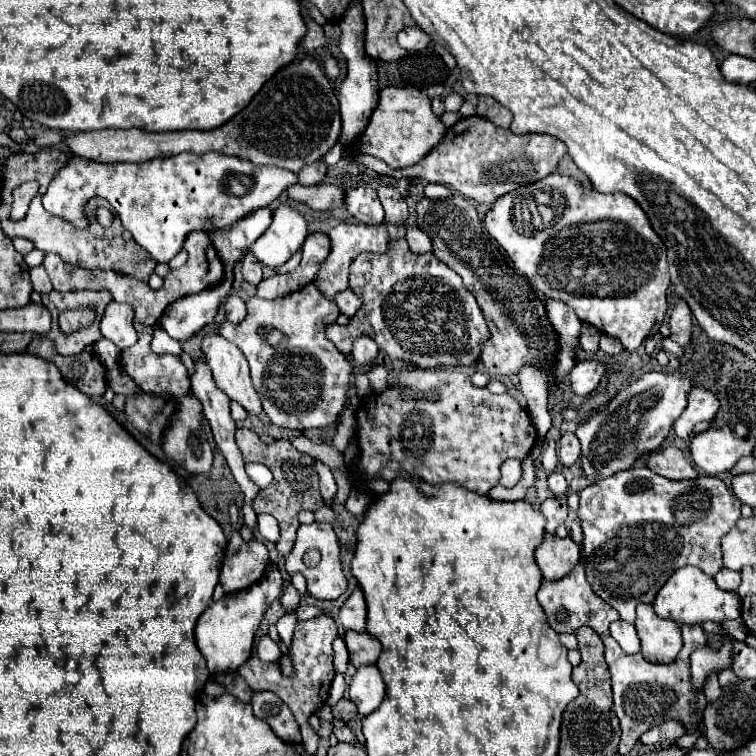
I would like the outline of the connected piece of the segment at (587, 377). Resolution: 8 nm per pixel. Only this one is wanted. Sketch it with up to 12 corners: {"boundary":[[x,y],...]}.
{"boundary":[[577,362],[569,374],[573,394],[589,396],[597,388],[603,362]]}

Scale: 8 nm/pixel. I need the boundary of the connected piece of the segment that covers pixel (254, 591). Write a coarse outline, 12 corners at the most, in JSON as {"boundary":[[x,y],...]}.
{"boundary":[[271,564],[259,582],[199,616],[195,642],[211,674],[237,672],[279,598]]}

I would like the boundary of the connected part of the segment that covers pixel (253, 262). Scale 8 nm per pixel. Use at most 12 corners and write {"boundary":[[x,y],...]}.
{"boundary":[[253,254],[241,260],[243,278],[257,286],[263,280],[261,264]]}

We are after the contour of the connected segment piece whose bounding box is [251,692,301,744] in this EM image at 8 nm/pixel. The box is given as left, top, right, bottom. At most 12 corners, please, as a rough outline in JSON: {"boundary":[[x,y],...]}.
{"boundary":[[273,692],[253,694],[253,714],[283,742],[299,744],[289,706]]}

